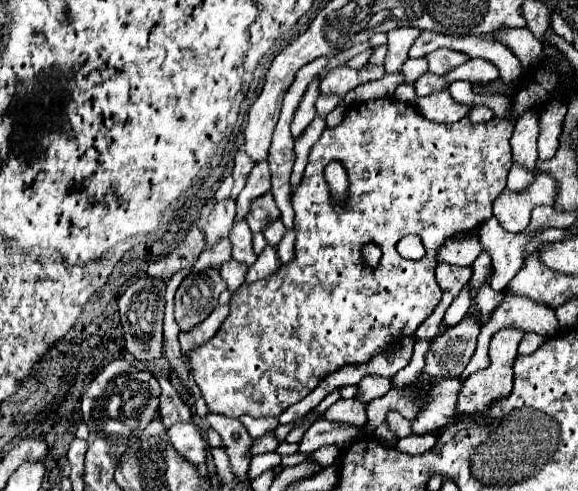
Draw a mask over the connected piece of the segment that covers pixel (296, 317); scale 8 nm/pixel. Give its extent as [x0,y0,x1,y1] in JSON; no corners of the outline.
[190,59,562,419]

